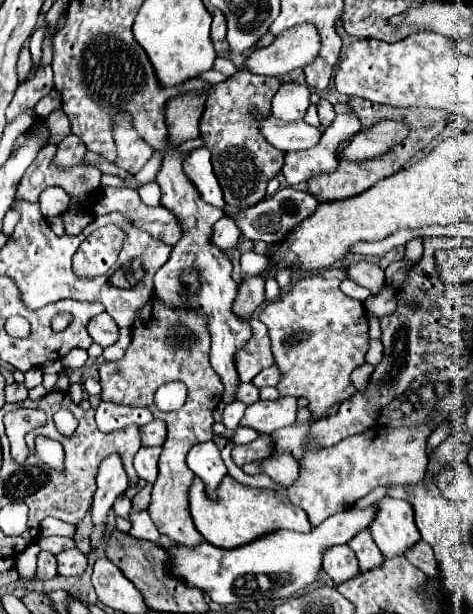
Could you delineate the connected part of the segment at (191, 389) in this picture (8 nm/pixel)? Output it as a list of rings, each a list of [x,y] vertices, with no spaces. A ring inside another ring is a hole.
[[[150,296],[150,300],[136,314],[136,320],[132,324],[132,342],[124,358],[116,362],[104,362],[100,366],[102,400],[112,400],[120,404],[144,404],[152,410],[154,418],[162,418],[166,422],[168,438],[162,446],[160,474],[152,486],[152,502],[148,506],[148,514],[160,534],[168,536],[176,544],[190,548],[204,538],[196,530],[188,510],[188,490],[192,486],[194,474],[186,466],[186,454],[194,444],[208,442],[214,438],[212,412],[222,400],[224,392],[220,376],[212,370],[208,360],[210,334],[204,322],[208,320],[198,310],[192,310],[188,306],[172,308],[166,302],[160,302],[160,298]],[[168,382],[186,384],[188,396],[182,408],[162,412],[154,404],[154,392]]]

